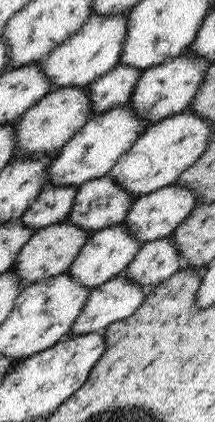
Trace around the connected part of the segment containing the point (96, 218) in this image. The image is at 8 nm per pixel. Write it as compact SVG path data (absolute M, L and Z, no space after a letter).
M108 174L78 187L67 219L94 233L124 222L137 198Z

